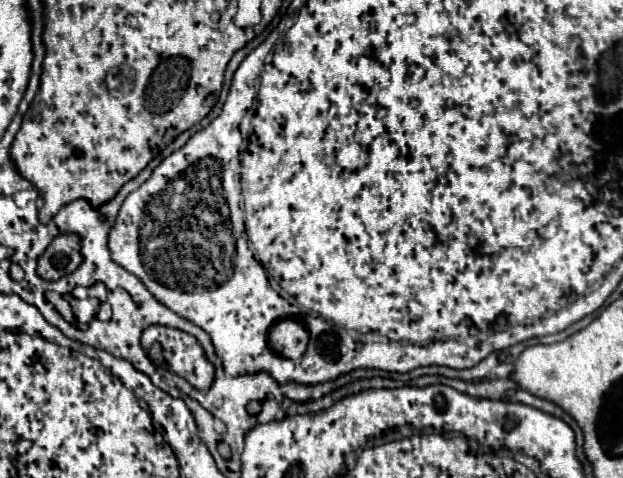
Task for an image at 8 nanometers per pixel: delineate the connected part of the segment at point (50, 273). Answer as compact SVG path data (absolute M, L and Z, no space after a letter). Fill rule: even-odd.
M58 235L38 259L38 277L58 281L60 277L76 271L80 263L80 239L76 235Z

